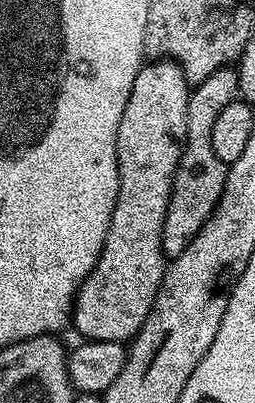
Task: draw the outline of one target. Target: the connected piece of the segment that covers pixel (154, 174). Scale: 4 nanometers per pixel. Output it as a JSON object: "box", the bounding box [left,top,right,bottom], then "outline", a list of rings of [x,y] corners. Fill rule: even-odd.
{"box":[71,59,190,343],"outline":[[[170,59],[148,61],[134,77],[134,89],[126,101],[126,113],[118,125],[116,156],[118,157],[118,197],[102,253],[96,267],[76,293],[71,322],[76,323],[87,338],[102,343],[124,343],[140,332],[140,326],[152,311],[156,295],[164,283],[166,256],[162,249],[162,229],[172,196],[172,178],[186,141],[186,105],[190,84],[177,63]]]}

